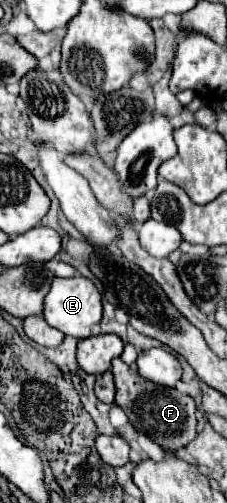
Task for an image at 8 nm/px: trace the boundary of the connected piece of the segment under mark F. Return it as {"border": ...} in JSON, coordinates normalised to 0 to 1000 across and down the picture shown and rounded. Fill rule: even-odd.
{"border":[[[529,712],[493,716],[493,744],[511,759],[511,803],[555,819],[573,843],[678,875],[722,895],[775,899],[828,887],[863,867],[863,803],[828,783],[784,779],[775,771],[705,771],[705,763],[670,763],[634,755],[599,732],[599,724],[555,724]]]}

